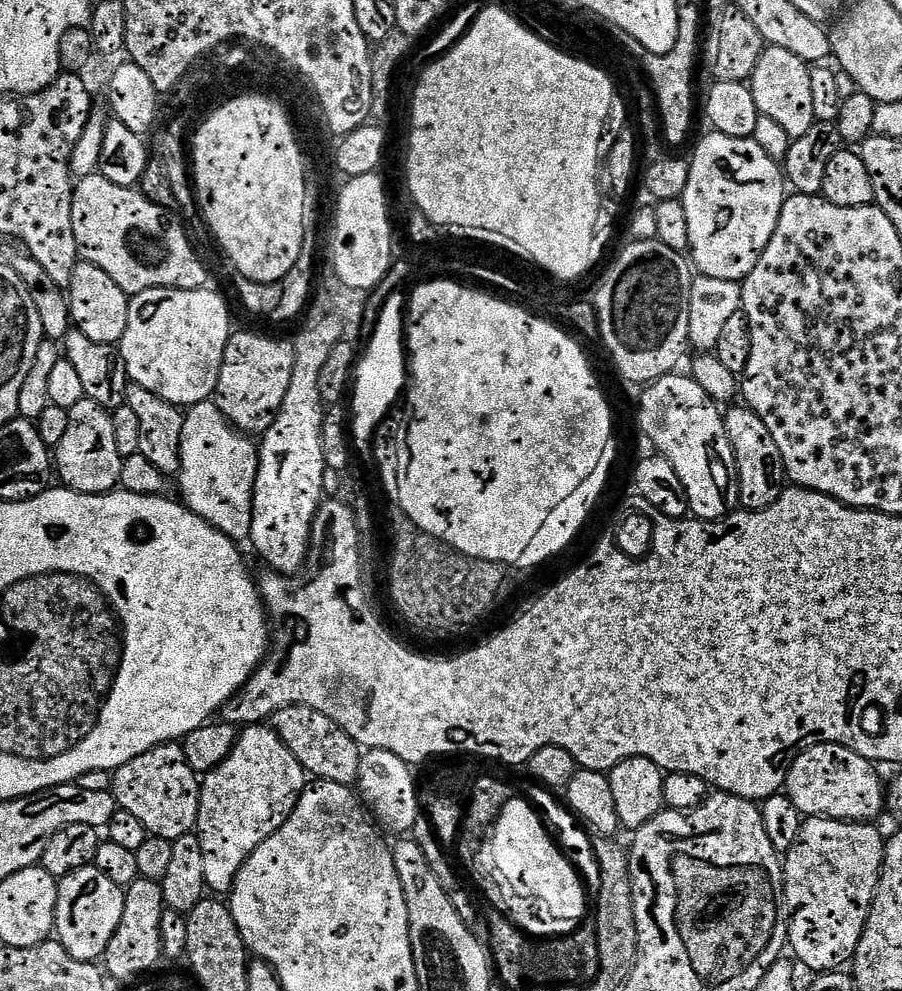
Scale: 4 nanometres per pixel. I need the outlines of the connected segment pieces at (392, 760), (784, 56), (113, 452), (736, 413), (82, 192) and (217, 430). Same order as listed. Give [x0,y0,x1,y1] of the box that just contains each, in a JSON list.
[[356,748,421,834],[750,47,817,140],[54,398,124,496],[723,406,786,512],[72,174,209,297],[178,400,260,542]]

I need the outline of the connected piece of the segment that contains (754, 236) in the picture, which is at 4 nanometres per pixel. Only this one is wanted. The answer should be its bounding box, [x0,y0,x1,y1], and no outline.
[682,130,786,282]

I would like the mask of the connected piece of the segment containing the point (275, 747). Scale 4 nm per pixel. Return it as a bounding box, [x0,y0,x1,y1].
[194,723,305,893]

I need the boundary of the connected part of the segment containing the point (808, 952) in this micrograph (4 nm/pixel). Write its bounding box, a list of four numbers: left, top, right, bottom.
[782,816,886,974]

